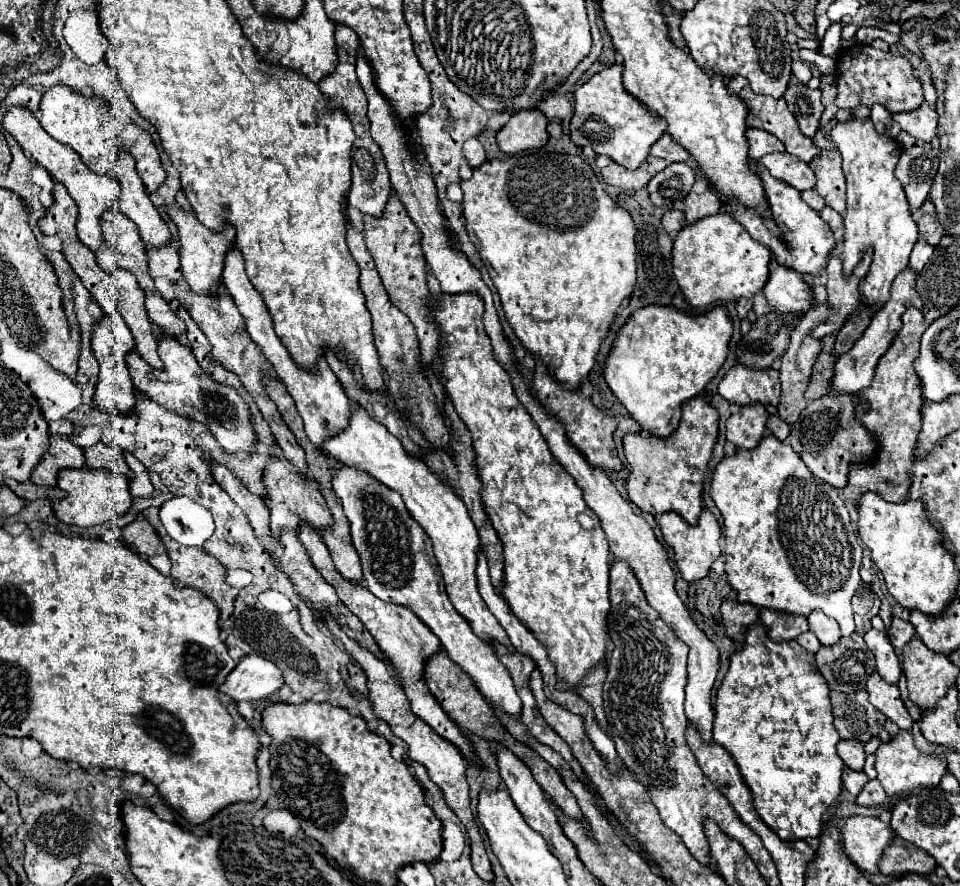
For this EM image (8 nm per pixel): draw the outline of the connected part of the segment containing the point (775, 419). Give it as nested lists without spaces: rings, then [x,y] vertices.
[[[771,415],[771,417],[767,419],[767,433],[771,433],[771,435],[775,435],[777,439],[785,441],[785,439],[789,437],[789,425],[787,425],[779,415]]]

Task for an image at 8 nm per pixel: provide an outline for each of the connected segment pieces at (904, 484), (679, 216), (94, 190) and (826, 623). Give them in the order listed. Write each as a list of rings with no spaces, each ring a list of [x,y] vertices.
[[[909,305],[905,309],[907,311],[901,315],[903,327],[901,327],[897,339],[893,341],[893,345],[879,359],[871,387],[867,387],[867,391],[859,393],[859,397],[863,397],[871,403],[871,409],[867,413],[859,411],[859,419],[879,439],[881,451],[877,453],[873,463],[851,465],[849,483],[843,489],[843,495],[847,499],[851,499],[853,503],[857,503],[865,491],[875,491],[885,501],[897,503],[907,497],[909,487],[911,487],[911,477],[909,477],[907,469],[915,461],[913,451],[915,451],[915,441],[917,441],[917,433],[921,427],[921,405],[923,405],[921,383],[919,383],[919,375],[915,375],[913,361],[919,355],[919,341],[921,341],[923,331],[927,329],[927,325],[925,325],[921,309],[915,309]]]
[[[671,209],[663,215],[663,227],[669,231],[669,235],[675,235],[677,231],[681,231],[683,225],[687,225],[687,221],[683,219],[683,211]]]
[[[13,107],[3,119],[3,127],[15,137],[15,141],[25,151],[25,155],[31,153],[33,161],[37,165],[41,165],[53,177],[53,181],[63,183],[67,187],[67,193],[73,197],[73,201],[79,207],[77,235],[85,243],[85,247],[89,247],[93,253],[103,249],[105,247],[105,237],[103,237],[99,217],[107,209],[115,209],[115,199],[119,199],[119,191],[121,191],[119,183],[113,181],[109,175],[97,175],[97,173],[91,173],[91,169],[83,167],[83,161],[79,159],[79,155],[71,147],[61,145],[59,141],[51,139],[51,135],[47,135],[43,131],[43,127],[39,125],[37,117],[31,111],[23,109],[23,107]]]
[[[813,611],[809,615],[809,631],[813,631],[817,635],[817,639],[821,641],[821,645],[825,645],[825,647],[835,645],[841,637],[837,621],[827,617],[823,611]]]

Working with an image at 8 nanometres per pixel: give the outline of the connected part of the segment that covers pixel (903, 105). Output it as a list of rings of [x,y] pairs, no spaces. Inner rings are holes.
[[[853,43],[847,49],[841,49],[837,57],[837,99],[835,105],[843,109],[853,109],[857,105],[873,107],[881,103],[889,113],[913,111],[923,103],[923,89],[919,79],[913,75],[911,63],[893,53],[883,53],[871,45]]]

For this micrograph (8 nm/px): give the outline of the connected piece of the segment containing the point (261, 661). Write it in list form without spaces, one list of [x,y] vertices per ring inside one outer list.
[[[245,655],[227,677],[221,691],[235,701],[257,701],[283,685],[283,673],[261,655]]]

